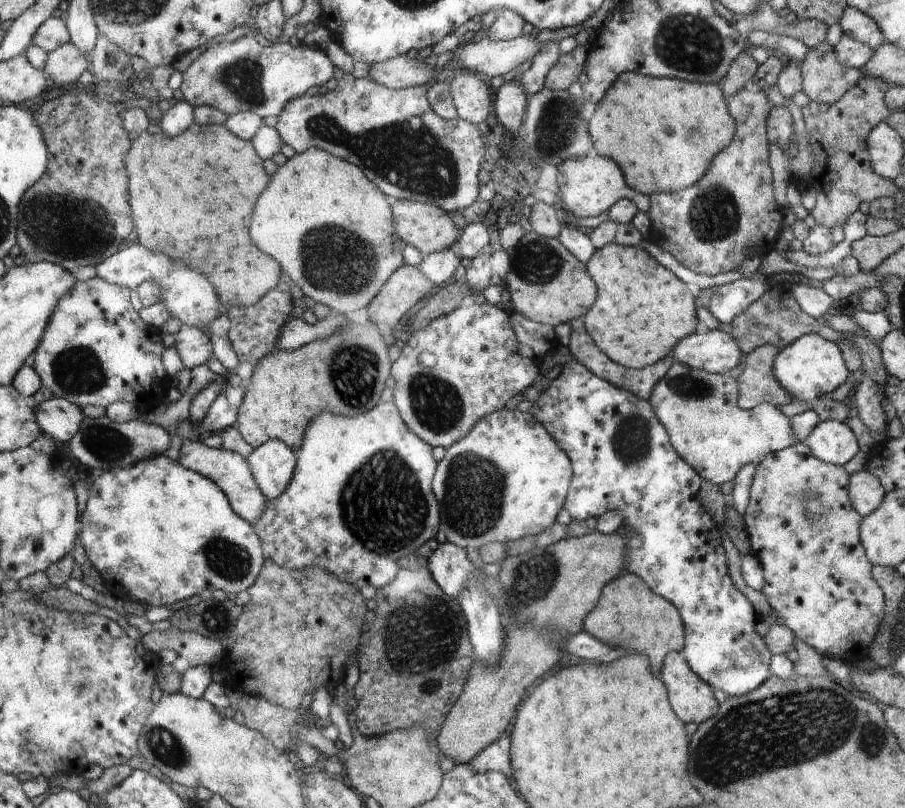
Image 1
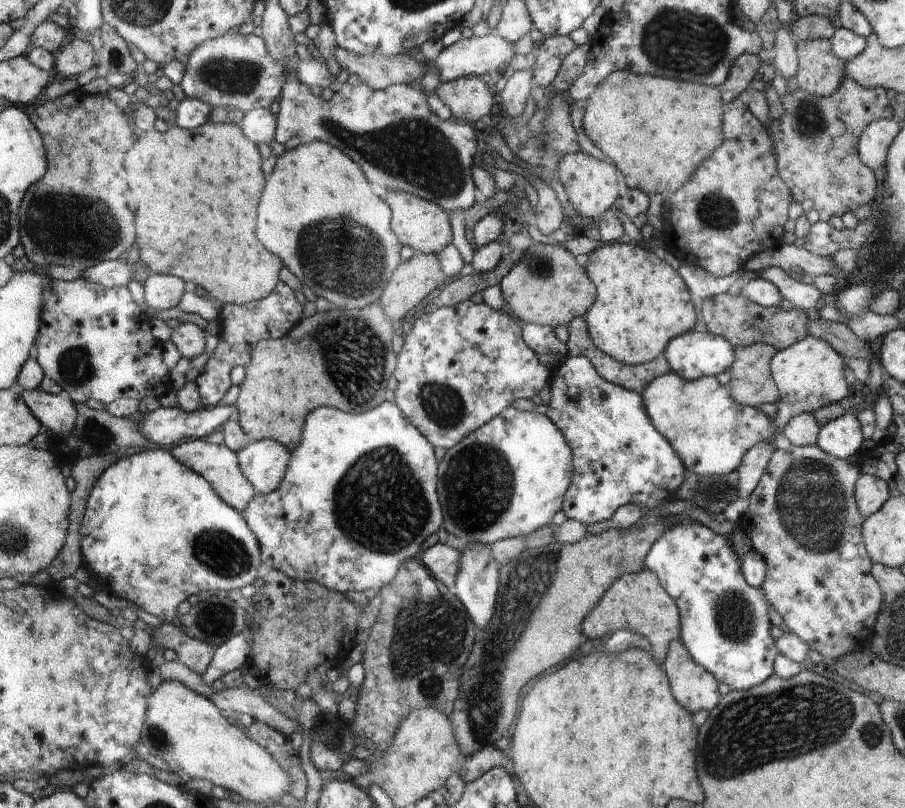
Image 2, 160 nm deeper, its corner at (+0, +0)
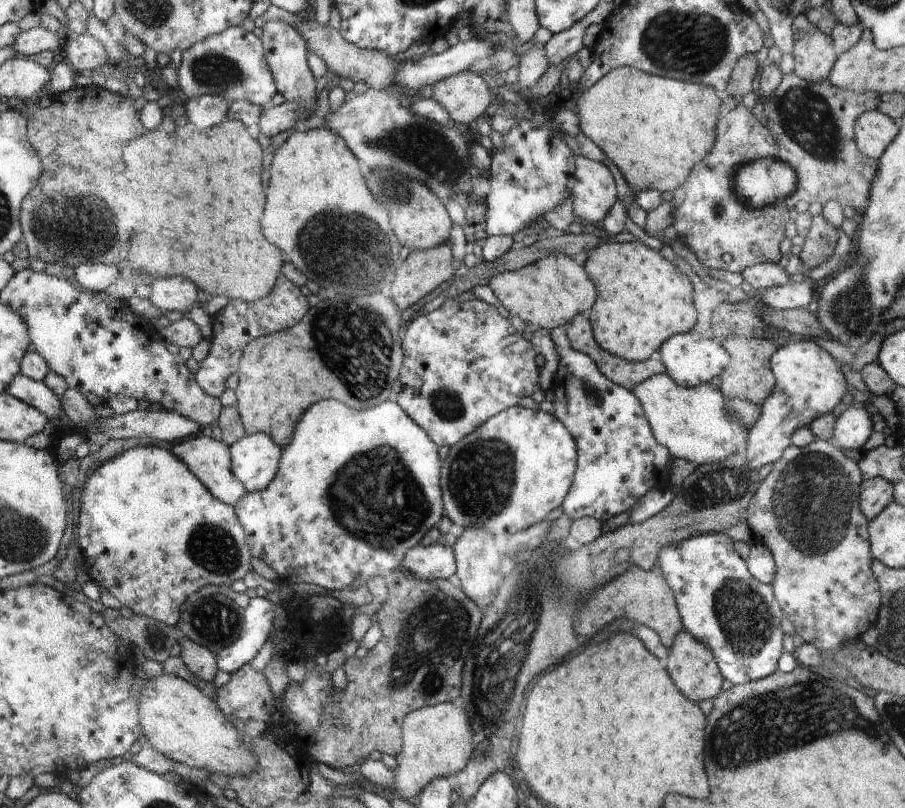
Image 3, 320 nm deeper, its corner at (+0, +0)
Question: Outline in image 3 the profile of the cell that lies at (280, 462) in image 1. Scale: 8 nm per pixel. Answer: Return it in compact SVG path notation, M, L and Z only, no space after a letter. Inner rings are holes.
M266 433L246 434L230 448L235 475L247 492L264 490L278 472L283 449Z

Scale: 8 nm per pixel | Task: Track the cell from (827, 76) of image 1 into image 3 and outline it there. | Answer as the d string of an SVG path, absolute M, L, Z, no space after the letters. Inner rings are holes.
M805 13L794 18L791 31L795 40L793 72L811 83L828 79L839 56L832 37L816 28Z

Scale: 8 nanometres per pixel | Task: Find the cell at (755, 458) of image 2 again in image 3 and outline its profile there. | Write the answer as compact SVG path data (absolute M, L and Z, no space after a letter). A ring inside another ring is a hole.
M809 340L791 342L779 346L770 359L771 369L775 376L775 385L772 392L764 399L762 418L753 425L747 434L748 449L745 455L749 460L749 467L760 469L765 464L772 464L782 456L782 452L791 445L792 434L798 428L810 426L819 416L832 413L838 406L838 402L844 398L846 390L849 390L848 383L834 358L822 350L818 344Z

